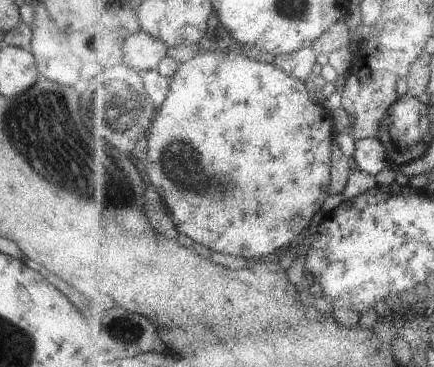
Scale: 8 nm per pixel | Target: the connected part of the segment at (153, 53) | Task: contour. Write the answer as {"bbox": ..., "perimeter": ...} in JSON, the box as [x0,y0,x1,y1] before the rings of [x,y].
{"bbox":[124,30,167,73],"perimeter":[[[142,30],[136,35],[131,33],[124,41],[124,67],[139,73],[155,71],[160,60],[166,57],[167,51],[163,42],[148,36]]]}

